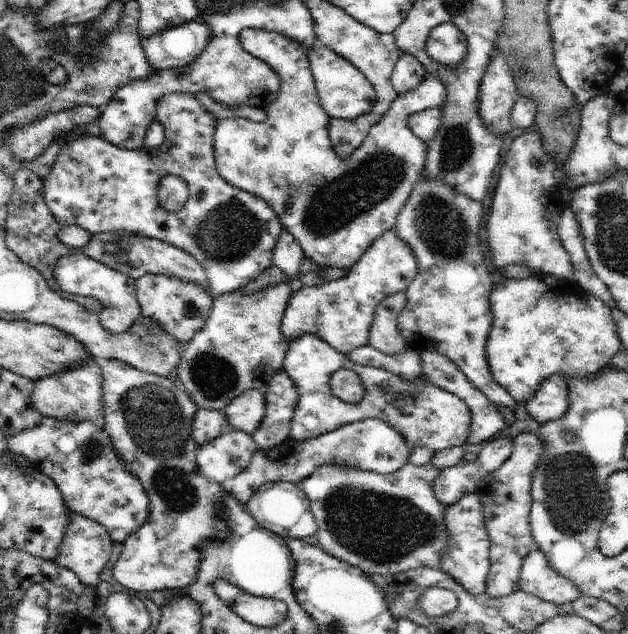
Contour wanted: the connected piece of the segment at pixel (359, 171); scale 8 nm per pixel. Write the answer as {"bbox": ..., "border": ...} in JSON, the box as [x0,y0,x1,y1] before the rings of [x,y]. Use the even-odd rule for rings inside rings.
{"bbox":[213,28,447,267],"border":[[[249,28],[241,32],[240,38],[248,54],[260,58],[273,68],[281,80],[281,87],[276,100],[267,104],[267,119],[263,122],[243,118],[219,121],[213,134],[215,170],[221,179],[233,187],[262,197],[277,213],[285,231],[301,245],[306,260],[312,261],[317,267],[352,267],[380,235],[394,228],[397,216],[420,179],[429,146],[414,136],[409,127],[409,118],[429,108],[442,109],[447,99],[446,87],[437,76],[427,73],[427,77],[413,91],[397,95],[382,120],[368,131],[360,147],[346,160],[342,160],[334,151],[329,137],[331,119],[321,107],[313,71],[307,59],[310,50],[302,48],[295,40],[265,30]],[[304,181],[308,181],[310,189],[316,187],[312,197],[299,194],[298,189]]]}

